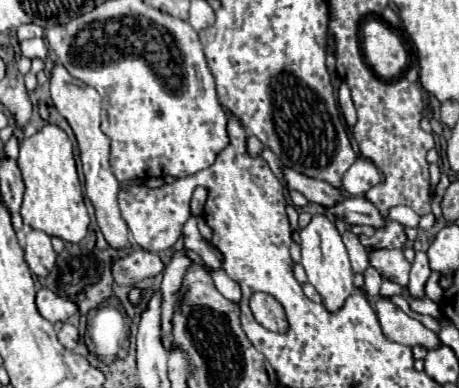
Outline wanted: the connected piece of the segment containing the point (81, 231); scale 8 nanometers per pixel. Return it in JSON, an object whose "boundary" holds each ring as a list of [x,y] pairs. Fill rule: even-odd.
{"boundary":[[[44,125],[32,137],[20,143],[18,167],[26,185],[22,219],[28,227],[40,229],[52,237],[76,243],[86,237],[88,231],[88,211],[82,197],[82,185],[76,173],[73,144],[68,135],[58,125]]]}

